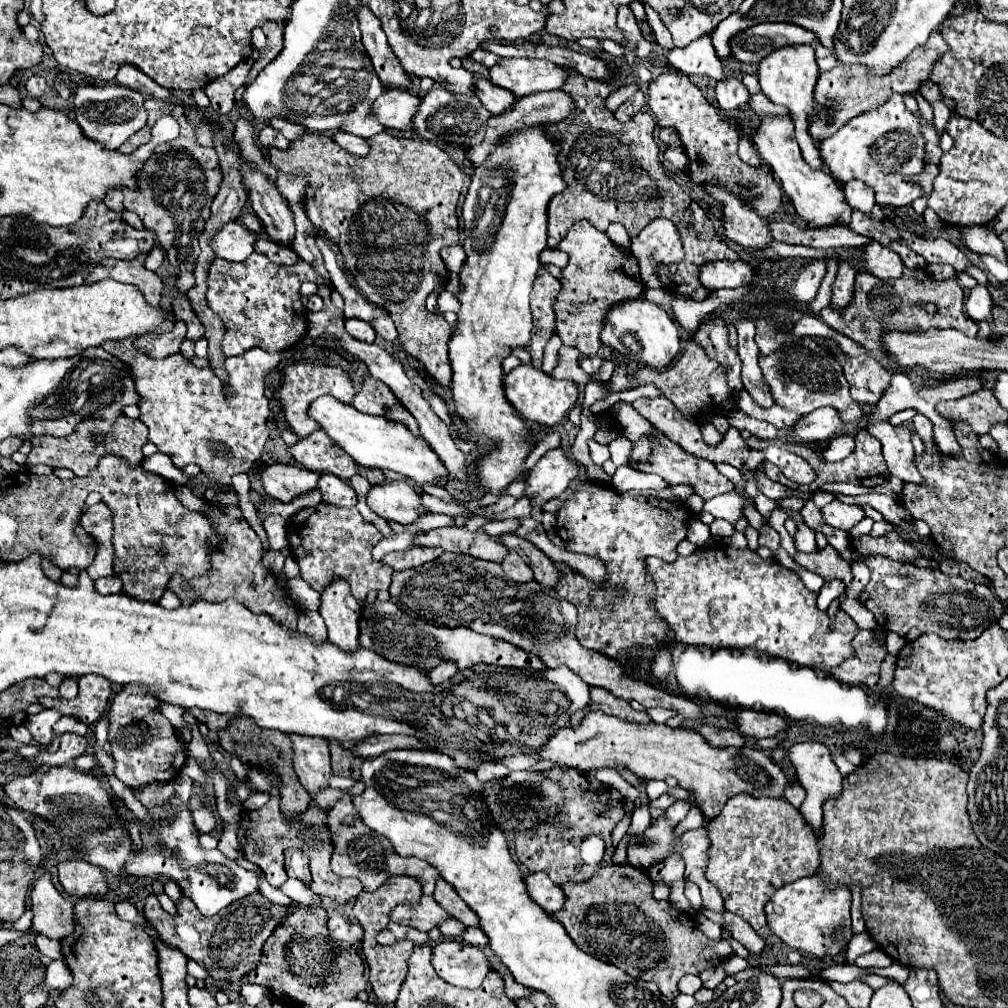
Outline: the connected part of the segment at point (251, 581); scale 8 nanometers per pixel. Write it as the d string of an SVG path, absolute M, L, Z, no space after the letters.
M208 501L212 507L222 509L220 515L208 517L212 523L216 535L222 537L222 541L214 547L216 551L210 553L210 571L194 577L194 579L184 579L182 575L174 573L166 585L168 591L176 593L184 605L192 605L194 601L210 601L210 603L222 603L226 599L236 599L242 605L246 605L252 613L260 615L270 615L276 623L280 623L288 631L298 631L296 621L298 621L298 611L296 603L290 599L288 591L278 585L278 579L272 575L262 565L262 545L254 529L248 525L248 521L242 517L242 511L238 505L220 505Z

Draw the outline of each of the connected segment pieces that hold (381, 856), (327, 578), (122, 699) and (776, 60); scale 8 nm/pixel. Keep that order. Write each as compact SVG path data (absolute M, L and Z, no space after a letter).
M344 795L342 799L336 801L336 805L328 811L328 827L332 831L332 839L334 839L334 857L332 857L332 867L334 871L338 871L338 875L344 873L362 879L364 889L366 891L376 891L386 877L394 877L394 875L412 875L418 881L422 881L424 893L432 895L434 885L436 885L436 875L438 871L432 869L430 865L426 865L424 861L420 861L418 857L400 857L396 853L396 849L388 843L388 839L384 839L384 835L376 833L374 829L370 829L360 815L354 815L354 805L352 805L352 795Z
M320 503L316 507L302 507L288 521L290 551L300 565L302 579L318 593L322 593L332 579L344 579L358 603L366 599L368 591L382 591L390 587L394 569L372 557L372 547L380 539L382 533L372 523L366 523L356 507L342 509L330 503Z
M124 685L112 699L106 717L110 721L108 741L112 745L114 771L126 787L136 789L154 781L164 783L178 777L186 761L186 747L170 721L160 713L158 699L148 695L144 685Z
M792 45L792 47L776 49L774 53L770 53L768 57L764 57L760 61L758 81L762 85L762 93L772 103L778 103L778 105L784 105L784 107L790 109L792 119L796 123L796 141L802 149L804 161L812 169L822 169L824 167L822 155L816 149L816 145L814 145L814 141L808 133L808 113L812 113L816 109L814 87L816 87L816 81L818 81L818 65L816 65L816 57L814 57L814 47L812 45Z

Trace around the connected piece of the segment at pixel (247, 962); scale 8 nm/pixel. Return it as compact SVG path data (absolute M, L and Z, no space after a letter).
M260 891L230 903L228 907L224 907L224 911L220 911L214 917L200 915L196 905L184 897L178 903L176 917L160 907L156 895L150 895L144 907L146 919L152 923L152 927L158 931L160 939L166 945L182 951L188 959L194 959L216 981L230 981L230 983L242 981L244 975L258 965L262 955L262 945L266 943L270 933L282 923L284 915L290 911L292 911L290 905L276 905L266 901L266 897Z

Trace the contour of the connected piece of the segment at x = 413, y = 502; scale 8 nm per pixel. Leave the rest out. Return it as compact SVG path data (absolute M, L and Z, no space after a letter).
M392 481L372 487L366 497L366 503L380 517L398 521L402 525L412 525L422 515L430 513L422 505L422 499L416 489L406 481Z

